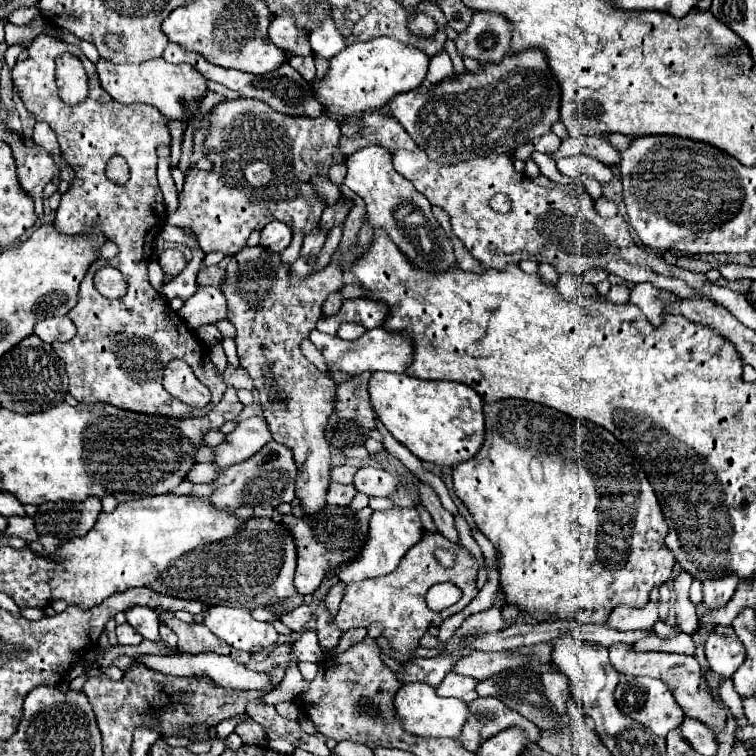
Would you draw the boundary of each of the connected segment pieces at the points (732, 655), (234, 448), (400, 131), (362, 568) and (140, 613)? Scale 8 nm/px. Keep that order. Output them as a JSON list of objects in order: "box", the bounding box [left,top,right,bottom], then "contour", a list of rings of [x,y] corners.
[{"box":[706,628,746,678],"contour":[[[718,628],[720,632],[710,632],[706,638],[706,660],[710,668],[724,676],[732,678],[732,674],[742,666],[746,654],[740,638],[736,638],[732,628]]]},{"box":[214,418,272,468],"contour":[[[248,418],[236,426],[234,432],[226,434],[224,442],[214,448],[214,466],[228,468],[232,464],[240,464],[254,456],[264,444],[272,440],[268,434],[268,426],[262,418]]]},{"box":[340,108,416,154],"contour":[[[384,108],[374,112],[364,112],[358,122],[342,122],[342,140],[340,150],[342,154],[354,154],[356,150],[364,146],[382,146],[390,152],[404,148],[404,150],[416,150],[414,140],[408,136],[408,132],[396,122]]]},{"box":[338,506,424,584],"contour":[[[412,506],[410,508],[390,508],[390,510],[384,510],[384,512],[374,512],[372,518],[370,518],[370,524],[368,524],[368,536],[366,536],[366,544],[362,548],[362,554],[356,560],[338,566],[338,578],[342,582],[350,584],[350,582],[390,574],[400,564],[406,550],[410,550],[422,538],[422,534],[424,534],[424,530],[422,530],[420,516],[418,516],[416,508],[412,508]]]},{"box":[126,606,160,642],"contour":[[[134,606],[132,610],[126,612],[128,624],[132,628],[136,628],[146,640],[152,642],[160,642],[160,634],[158,634],[158,612],[154,612],[152,608],[144,608],[144,606]]]}]

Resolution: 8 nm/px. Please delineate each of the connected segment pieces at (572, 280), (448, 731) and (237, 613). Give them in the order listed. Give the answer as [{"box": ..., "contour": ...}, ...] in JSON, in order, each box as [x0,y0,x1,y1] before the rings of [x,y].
[{"box":[556,274,576,300],"contour":[[[560,274],[556,288],[562,294],[562,298],[574,300],[576,298],[576,276],[574,274]]]},{"box":[394,684,470,738],"contour":[[[408,684],[402,686],[396,696],[394,696],[394,708],[396,708],[396,718],[400,720],[400,726],[414,734],[414,736],[422,736],[422,738],[456,738],[466,722],[466,718],[470,716],[468,706],[464,702],[460,702],[458,698],[440,698],[436,694],[436,690],[428,684]]]},{"box":[204,606,278,654],"contour":[[[212,606],[204,614],[204,624],[230,646],[252,654],[274,646],[278,640],[278,632],[270,622],[258,622],[246,610]]]}]

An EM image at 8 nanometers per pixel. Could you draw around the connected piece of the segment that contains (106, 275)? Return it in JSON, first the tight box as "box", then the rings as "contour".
{"box":[94,268,124,298],"contour":[[[102,268],[96,272],[94,276],[94,286],[96,290],[100,290],[100,294],[108,296],[108,298],[120,298],[124,296],[124,278],[120,272],[116,272],[114,268]]]}

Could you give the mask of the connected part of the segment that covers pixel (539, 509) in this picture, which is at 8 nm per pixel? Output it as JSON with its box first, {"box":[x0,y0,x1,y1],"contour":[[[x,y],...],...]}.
{"box":[452,400,676,624],"contour":[[[502,400],[492,406],[486,406],[486,440],[482,450],[468,462],[458,464],[454,468],[452,480],[456,496],[470,510],[478,530],[494,544],[496,548],[496,566],[500,572],[500,588],[506,594],[506,604],[516,606],[524,614],[526,624],[540,624],[548,618],[566,618],[576,622],[606,622],[608,614],[620,606],[636,606],[642,608],[650,602],[650,590],[654,586],[662,586],[670,580],[672,568],[676,564],[672,550],[664,544],[668,534],[668,522],[662,514],[658,498],[640,466],[640,462],[624,448],[624,444],[610,434],[608,430],[596,426],[588,420],[576,420],[558,410],[552,410],[542,404],[532,404],[526,400]]]}

